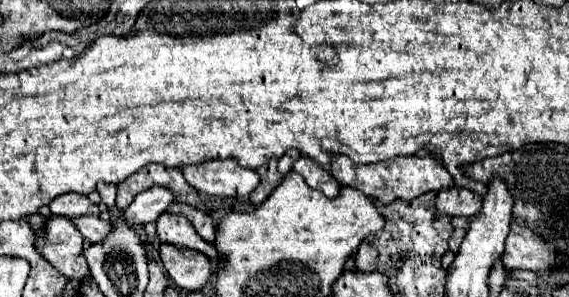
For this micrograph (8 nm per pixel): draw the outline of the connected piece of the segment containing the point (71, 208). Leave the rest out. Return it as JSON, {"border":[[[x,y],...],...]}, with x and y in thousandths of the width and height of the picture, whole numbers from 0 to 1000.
{"border":[[[114,650],[86,684],[93,724],[135,731],[135,724],[174,724],[174,697],[153,670],[153,657]]]}

